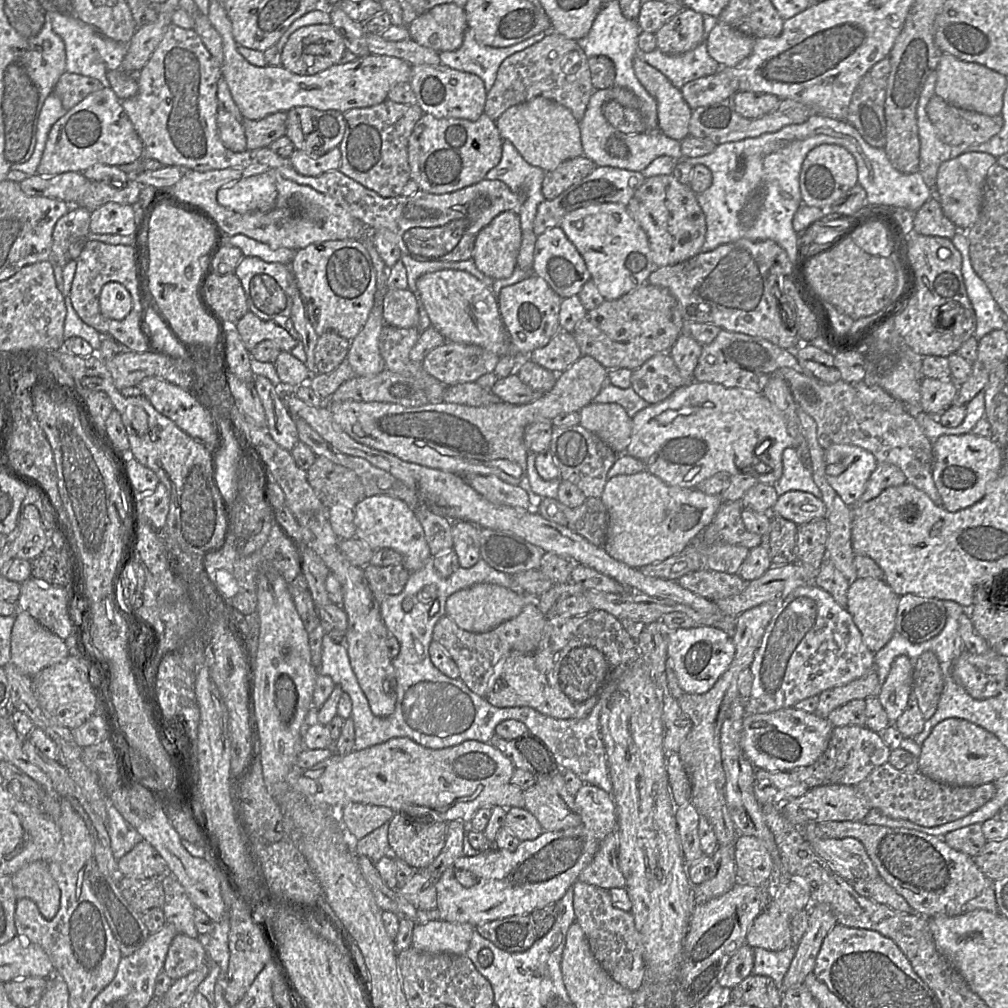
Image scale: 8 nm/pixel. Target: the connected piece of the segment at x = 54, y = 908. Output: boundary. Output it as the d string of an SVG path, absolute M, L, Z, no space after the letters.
M43 860L30 862L11 875L11 878L17 900L20 898L33 900L41 914L48 920L57 914L60 907L61 891L50 873L48 862Z

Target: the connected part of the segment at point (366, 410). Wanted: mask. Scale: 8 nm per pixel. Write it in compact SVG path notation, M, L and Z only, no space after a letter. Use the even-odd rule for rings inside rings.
M582 355L568 369L556 373L558 379L548 393L526 404L502 401L472 407L438 402L421 407L405 407L383 402L327 400L325 406L341 429L361 444L406 462L460 476L496 476L508 484L523 487L530 496L536 496L531 492L527 480L528 450L524 443L526 427L586 407L608 384L608 371L592 356Z

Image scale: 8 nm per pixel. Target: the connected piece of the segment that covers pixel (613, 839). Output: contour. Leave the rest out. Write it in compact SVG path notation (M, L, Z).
M612 831L601 841L591 862L579 873L577 881L606 890L624 888L625 878L619 869L617 832Z

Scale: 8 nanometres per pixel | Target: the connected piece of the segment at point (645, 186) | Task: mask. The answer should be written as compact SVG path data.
M672 174L646 178L626 207L646 232L656 267L677 264L701 252L707 229L704 212L697 201L697 194Z

